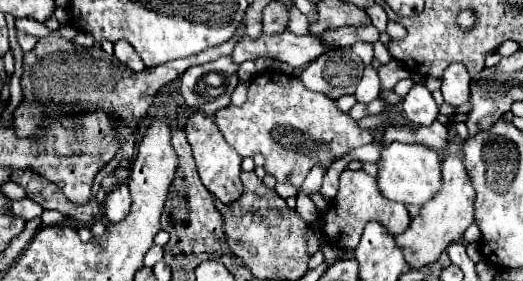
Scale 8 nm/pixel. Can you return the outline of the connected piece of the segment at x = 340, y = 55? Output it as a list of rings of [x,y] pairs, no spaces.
[[[350,47],[332,49],[310,63],[300,75],[300,81],[310,91],[324,93],[330,99],[338,99],[342,95],[354,93],[358,81],[362,79],[362,73],[364,63]]]

